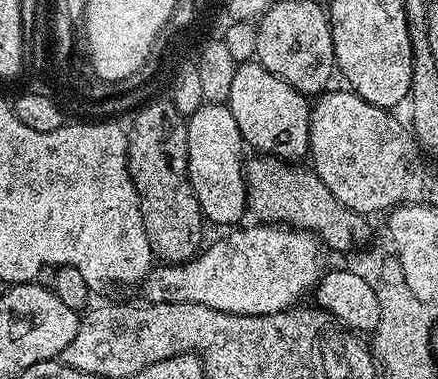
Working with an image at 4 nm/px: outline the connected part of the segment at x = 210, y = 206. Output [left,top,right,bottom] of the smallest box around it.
[186,103,248,227]

